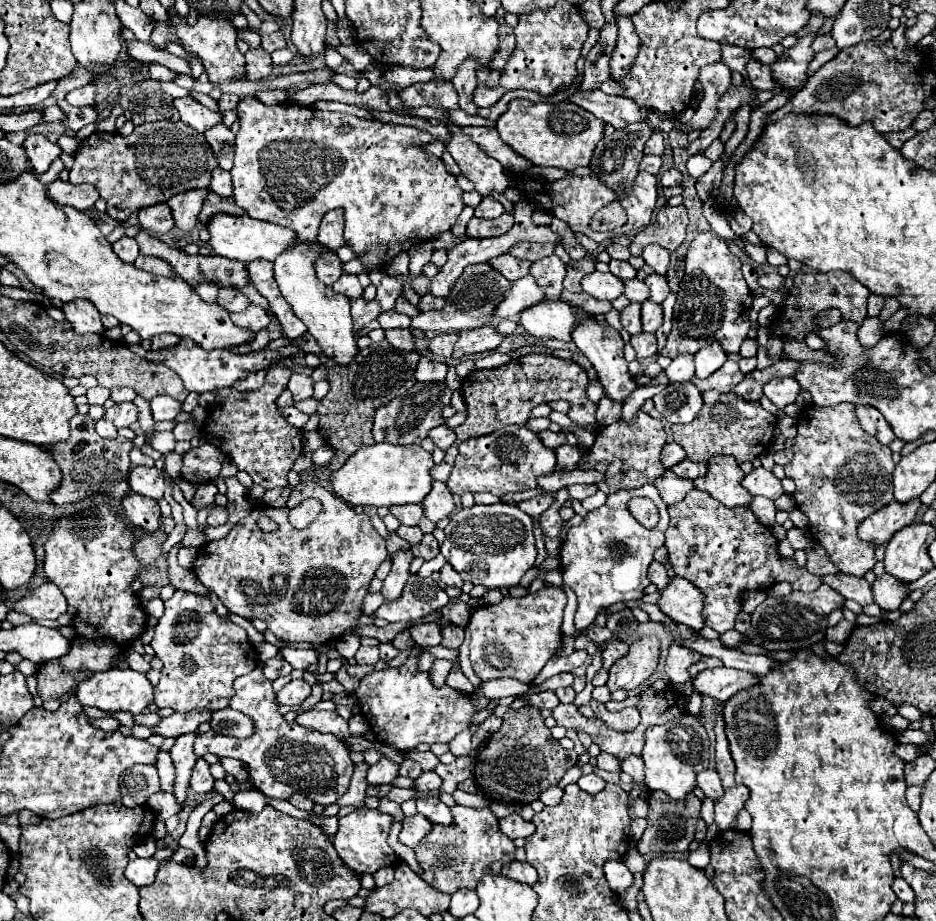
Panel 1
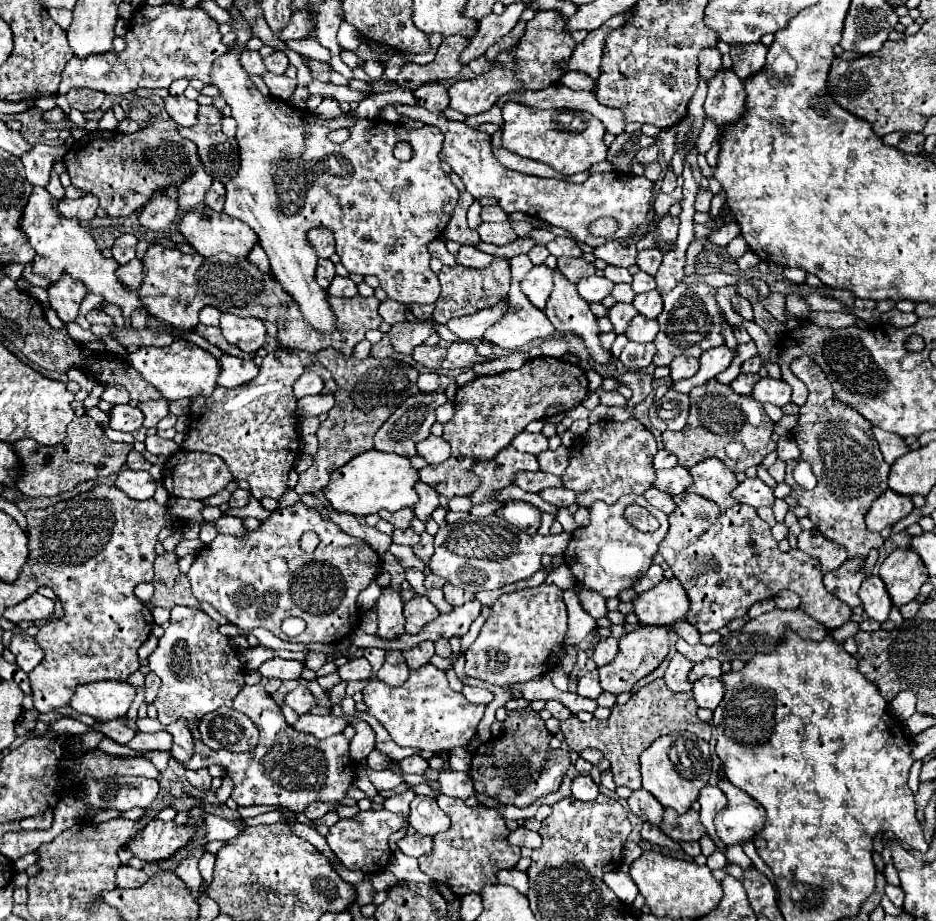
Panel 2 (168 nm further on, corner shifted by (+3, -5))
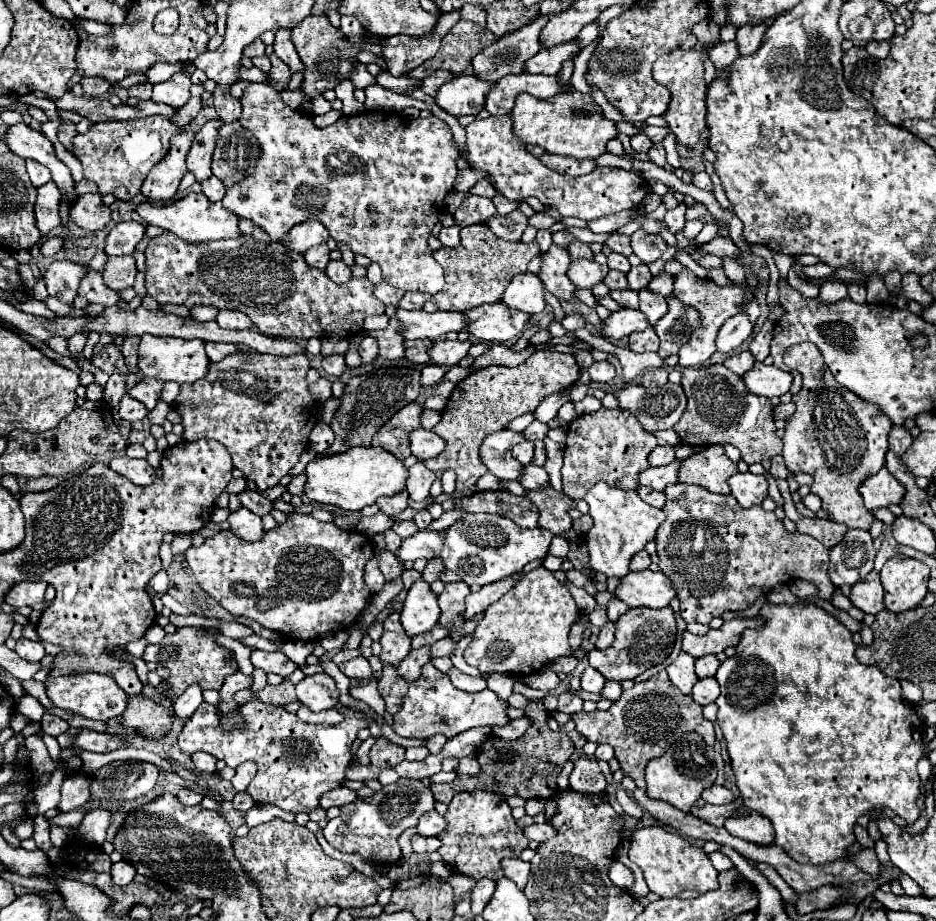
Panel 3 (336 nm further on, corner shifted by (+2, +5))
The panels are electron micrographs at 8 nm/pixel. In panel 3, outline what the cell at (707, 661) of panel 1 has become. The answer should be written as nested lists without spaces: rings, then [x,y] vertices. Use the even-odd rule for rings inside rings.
[[[701,656],[701,658],[697,658],[697,662],[695,662],[695,672],[697,672],[697,676],[699,678],[709,678],[709,676],[715,676],[715,672],[717,672],[717,668],[719,668],[719,660],[717,660],[717,656]]]

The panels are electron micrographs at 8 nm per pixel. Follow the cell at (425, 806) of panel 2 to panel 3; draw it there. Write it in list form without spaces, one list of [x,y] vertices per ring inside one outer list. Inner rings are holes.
[[[433,810],[433,812],[421,816],[421,822],[417,826],[417,834],[421,834],[421,836],[437,836],[443,828],[445,828],[443,816]]]

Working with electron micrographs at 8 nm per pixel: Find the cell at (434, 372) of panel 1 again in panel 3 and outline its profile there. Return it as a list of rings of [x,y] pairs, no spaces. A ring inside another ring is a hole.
[[[427,364],[427,366],[423,366],[423,370],[421,370],[421,386],[433,386],[433,384],[437,384],[443,376],[445,376],[445,370],[443,370],[443,368],[433,366],[433,364]]]

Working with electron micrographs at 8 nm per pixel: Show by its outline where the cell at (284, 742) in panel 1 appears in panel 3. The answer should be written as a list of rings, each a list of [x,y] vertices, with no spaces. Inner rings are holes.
[[[253,696],[253,702],[239,708],[243,716],[243,728],[225,732],[217,726],[217,708],[203,702],[193,716],[185,722],[179,736],[179,746],[183,752],[209,752],[219,760],[225,760],[229,768],[251,760],[257,764],[257,776],[249,784],[247,792],[253,796],[255,804],[273,804],[287,812],[311,812],[319,808],[319,798],[337,788],[345,778],[345,770],[351,764],[351,744],[361,728],[375,722],[373,716],[345,716],[337,726],[317,726],[305,724],[295,714],[289,714],[283,706],[263,704]]]

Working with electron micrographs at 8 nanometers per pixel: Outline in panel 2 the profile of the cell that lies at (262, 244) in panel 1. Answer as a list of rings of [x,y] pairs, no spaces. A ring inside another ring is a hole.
[[[202,206],[202,208],[196,208],[196,210],[188,212],[182,218],[180,232],[186,238],[186,242],[200,256],[214,256],[214,254],[226,252],[226,254],[236,256],[236,258],[246,258],[252,252],[252,248],[258,244],[258,236],[256,236],[256,232],[248,224],[244,224],[244,222],[224,214],[224,212],[214,212],[208,206]]]

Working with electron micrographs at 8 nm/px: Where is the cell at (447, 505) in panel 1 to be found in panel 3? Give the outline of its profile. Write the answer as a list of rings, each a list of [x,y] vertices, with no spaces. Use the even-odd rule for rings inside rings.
[[[417,462],[415,466],[409,468],[409,478],[407,478],[407,492],[409,492],[409,500],[421,502],[429,496],[429,488],[435,480],[435,472],[431,472],[429,468],[425,468],[423,462]]]

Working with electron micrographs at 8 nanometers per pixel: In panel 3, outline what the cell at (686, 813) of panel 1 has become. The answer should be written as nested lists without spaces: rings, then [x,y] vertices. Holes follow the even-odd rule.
[[[735,802],[725,804],[725,806],[711,806],[711,804],[707,804],[707,806],[703,806],[703,808],[695,806],[695,808],[693,808],[693,814],[699,816],[701,820],[705,820],[705,822],[717,826],[717,828],[721,828],[727,818],[731,818],[731,816],[737,814],[737,810],[739,810],[739,806],[737,806]]]

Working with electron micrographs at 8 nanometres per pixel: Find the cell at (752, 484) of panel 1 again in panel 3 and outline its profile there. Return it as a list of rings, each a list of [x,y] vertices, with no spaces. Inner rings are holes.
[[[737,472],[729,478],[731,496],[739,502],[741,508],[751,508],[755,504],[761,504],[767,496],[767,480],[765,476],[755,476],[751,472]]]

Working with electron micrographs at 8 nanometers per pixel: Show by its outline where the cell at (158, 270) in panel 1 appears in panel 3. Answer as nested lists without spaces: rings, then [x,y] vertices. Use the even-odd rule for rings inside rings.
[[[109,256],[103,266],[103,280],[111,290],[125,290],[135,282],[135,258],[133,256]]]

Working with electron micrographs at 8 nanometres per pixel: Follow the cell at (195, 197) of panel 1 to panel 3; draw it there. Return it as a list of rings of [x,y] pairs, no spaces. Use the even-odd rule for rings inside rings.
[[[221,118],[209,120],[195,136],[193,146],[187,154],[187,168],[197,176],[197,182],[203,182],[211,176],[211,156],[217,142],[217,132],[225,122]]]

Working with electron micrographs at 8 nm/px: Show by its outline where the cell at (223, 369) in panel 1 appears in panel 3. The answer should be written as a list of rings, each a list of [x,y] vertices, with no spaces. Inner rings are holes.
[[[143,334],[139,344],[139,370],[143,376],[161,378],[161,380],[173,380],[177,384],[193,384],[195,380],[203,378],[207,374],[209,358],[205,354],[201,340],[183,340],[183,338],[161,338]]]

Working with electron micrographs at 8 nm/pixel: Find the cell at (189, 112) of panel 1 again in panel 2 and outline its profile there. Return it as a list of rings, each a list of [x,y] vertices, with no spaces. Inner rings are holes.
[[[168,96],[168,98],[164,98],[164,104],[166,104],[166,112],[170,114],[170,118],[174,118],[180,126],[190,128],[190,126],[198,124],[198,102],[188,100],[184,96],[180,96],[180,98]]]

